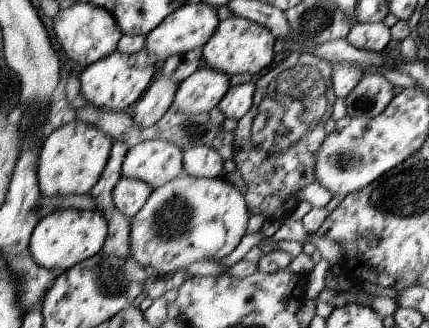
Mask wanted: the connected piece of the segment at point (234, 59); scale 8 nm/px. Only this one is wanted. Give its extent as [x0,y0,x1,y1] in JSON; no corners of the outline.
[203,16,276,77]

